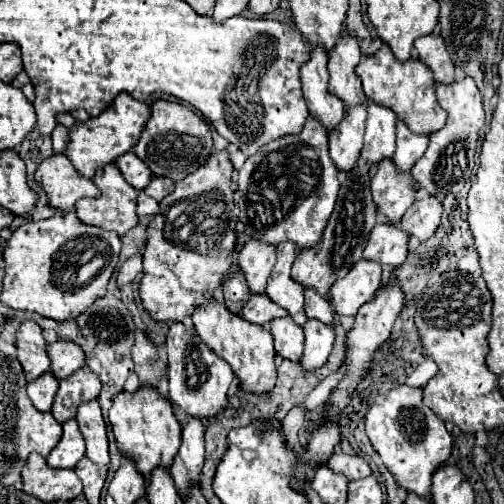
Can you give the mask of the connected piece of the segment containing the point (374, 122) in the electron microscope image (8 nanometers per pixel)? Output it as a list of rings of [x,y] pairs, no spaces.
[[[369,105],[365,145],[361,157],[373,167],[385,157],[393,157],[395,151],[395,121],[393,109],[385,105]]]

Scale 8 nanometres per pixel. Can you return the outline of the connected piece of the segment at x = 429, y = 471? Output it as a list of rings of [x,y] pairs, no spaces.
[[[399,385],[387,397],[385,403],[373,405],[365,417],[365,431],[371,445],[381,455],[383,463],[393,471],[397,483],[425,499],[431,497],[431,477],[439,465],[451,455],[451,435],[445,423],[421,403],[423,389]]]

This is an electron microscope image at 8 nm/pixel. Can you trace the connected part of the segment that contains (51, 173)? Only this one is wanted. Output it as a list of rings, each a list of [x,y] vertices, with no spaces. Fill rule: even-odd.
[[[51,155],[35,171],[35,179],[41,181],[49,195],[49,205],[61,211],[71,211],[83,197],[99,197],[97,185],[83,177],[69,161],[67,155]]]

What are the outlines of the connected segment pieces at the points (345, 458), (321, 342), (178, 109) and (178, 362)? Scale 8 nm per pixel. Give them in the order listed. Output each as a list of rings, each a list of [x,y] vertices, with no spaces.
[[[335,451],[329,461],[327,461],[329,469],[337,471],[337,473],[343,473],[349,481],[355,481],[355,479],[363,479],[367,475],[371,475],[371,469],[369,469],[369,463],[359,457],[359,455],[347,455],[343,451]]]
[[[307,319],[303,329],[305,329],[305,353],[301,357],[301,363],[305,369],[319,369],[333,349],[335,325]]]
[[[161,99],[151,103],[151,119],[147,121],[141,139],[133,149],[133,153],[143,163],[147,163],[155,177],[169,177],[173,181],[181,181],[181,177],[187,177],[189,173],[197,171],[211,155],[211,151],[213,139],[209,123],[185,105]]]
[[[171,323],[167,333],[167,377],[169,377],[169,397],[175,405],[187,411],[187,415],[197,415],[209,419],[217,415],[227,405],[227,391],[233,381],[233,369],[227,365],[197,333],[189,333],[183,323]]]

